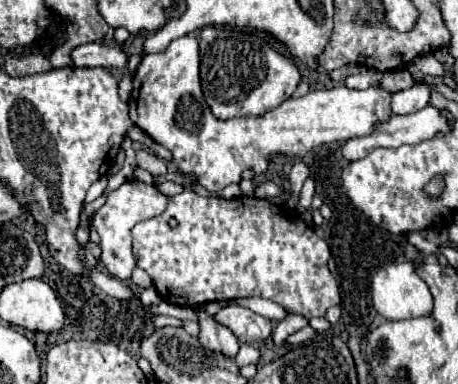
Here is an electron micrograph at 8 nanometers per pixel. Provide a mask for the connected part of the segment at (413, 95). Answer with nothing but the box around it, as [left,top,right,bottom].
[391,84,431,114]

